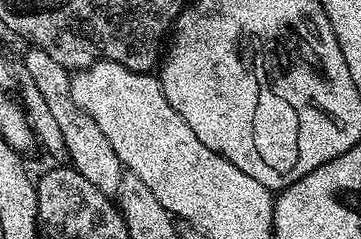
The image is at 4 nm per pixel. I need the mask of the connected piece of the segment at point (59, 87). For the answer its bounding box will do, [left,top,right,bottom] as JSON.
[24,46,126,197]

